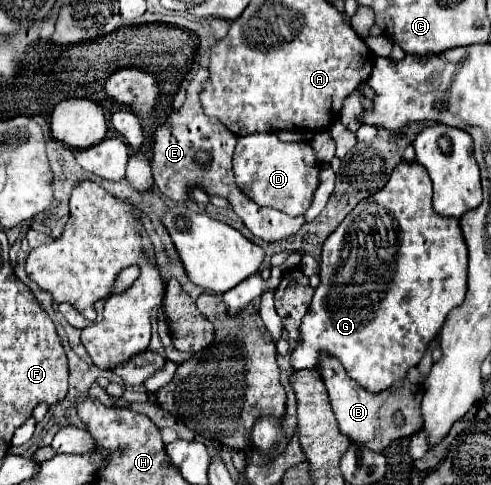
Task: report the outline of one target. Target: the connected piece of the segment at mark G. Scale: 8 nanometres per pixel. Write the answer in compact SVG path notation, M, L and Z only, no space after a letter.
M402 162L398 164L398 168L394 168L394 172L390 172L390 178L386 182L386 186L382 190L378 190L374 196L368 196L366 200L362 200L344 220L342 224L326 238L324 246L322 246L322 256L320 256L320 286L314 292L312 304L308 314L302 320L302 342L292 350L292 370L304 370L304 368L318 368L318 356L320 352L328 352L332 356L336 356L346 372L350 374L350 378L354 378L360 386L364 386L370 392L382 392L386 388L390 388L396 380L406 376L406 370L416 366L424 354L424 350L428 348L428 342L434 340L448 316L448 312L456 306L462 304L464 294L466 294L466 266L468 264L468 250L466 250L466 242L460 230L460 222L454 218L444 218L438 216L432 208L432 184L430 184L430 176L426 172L426 168L422 168L422 164L418 162Z

